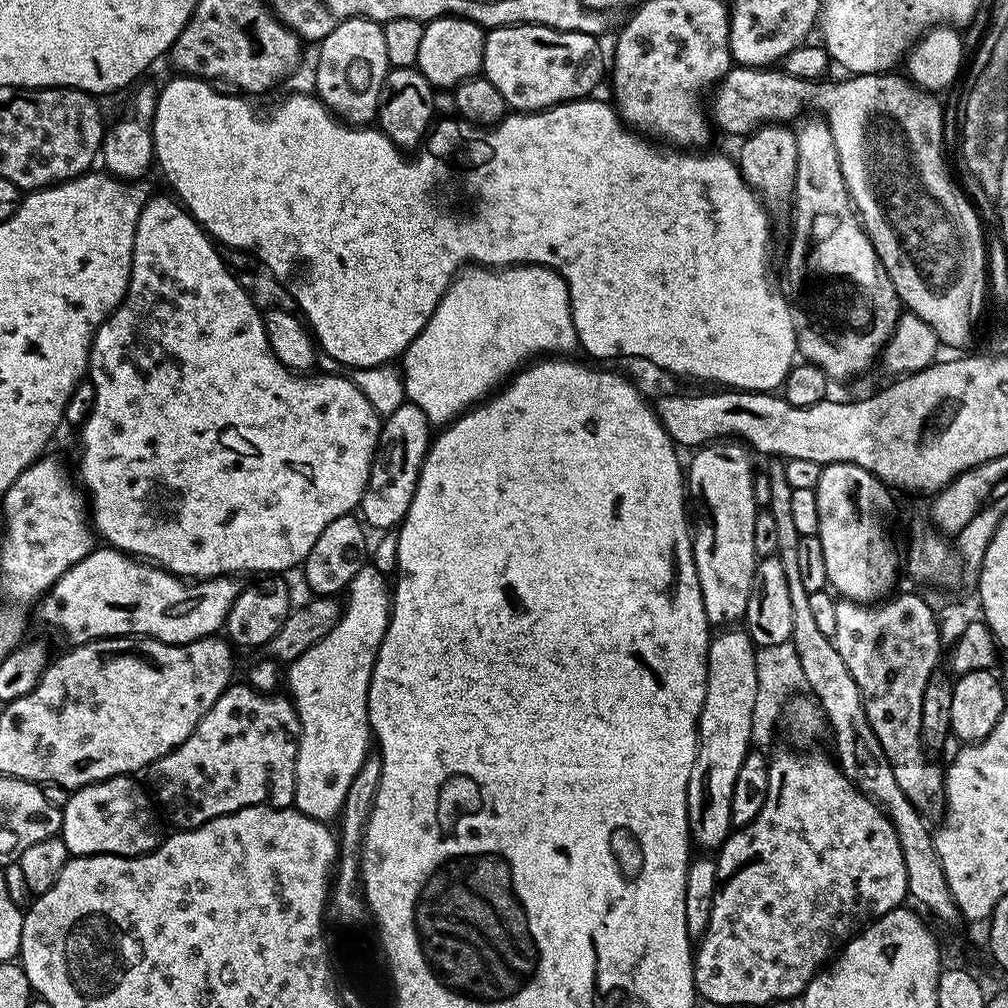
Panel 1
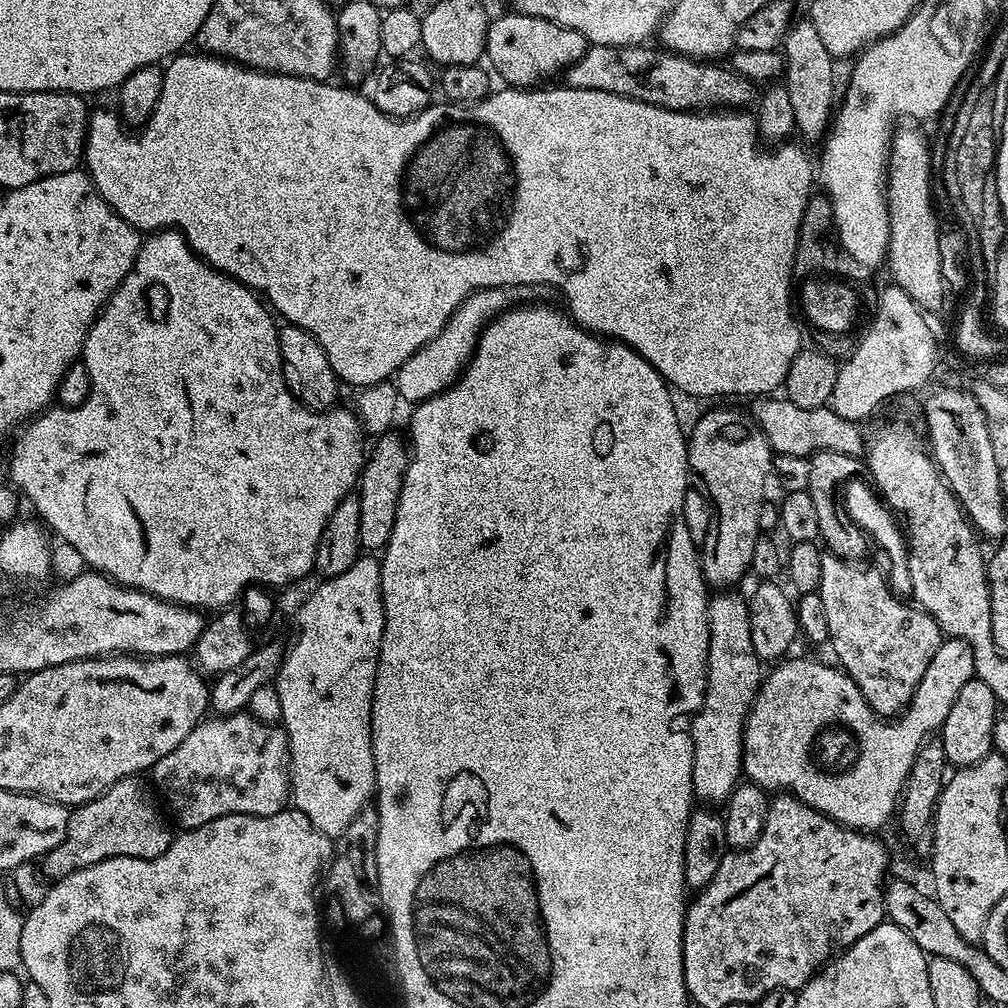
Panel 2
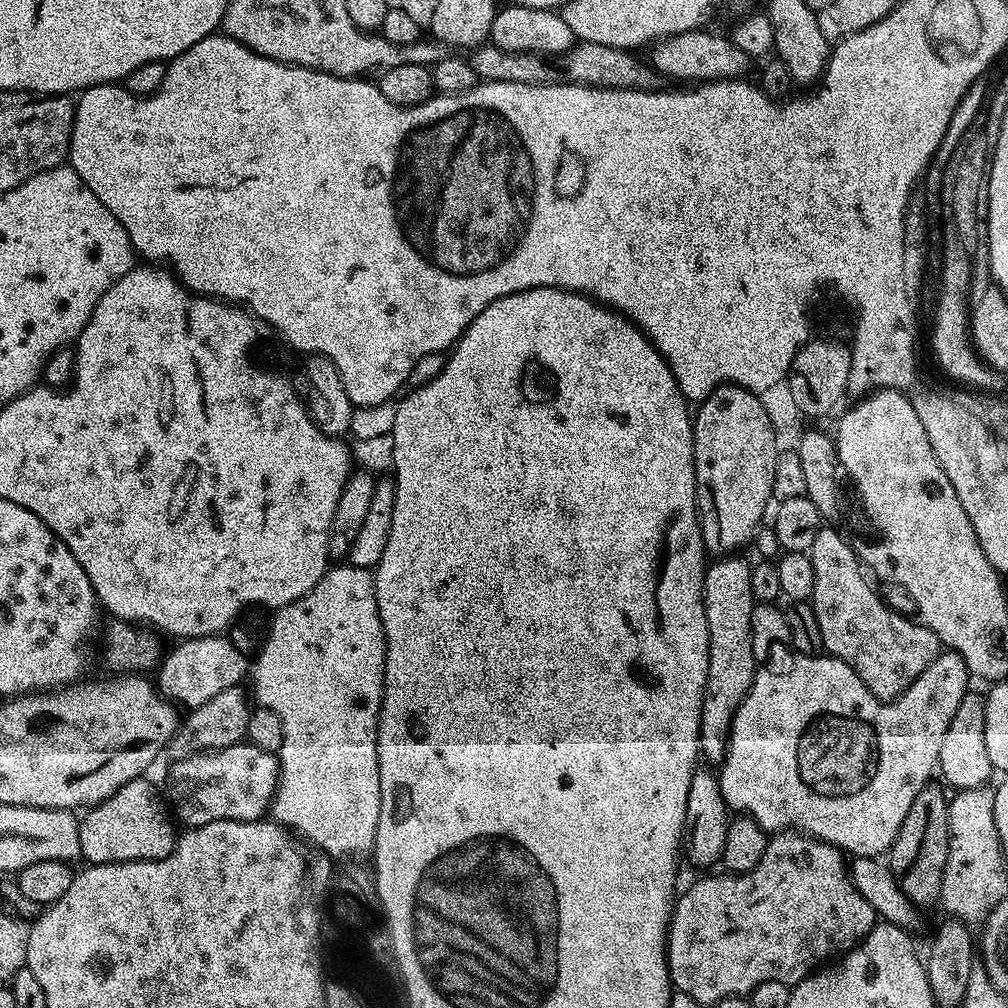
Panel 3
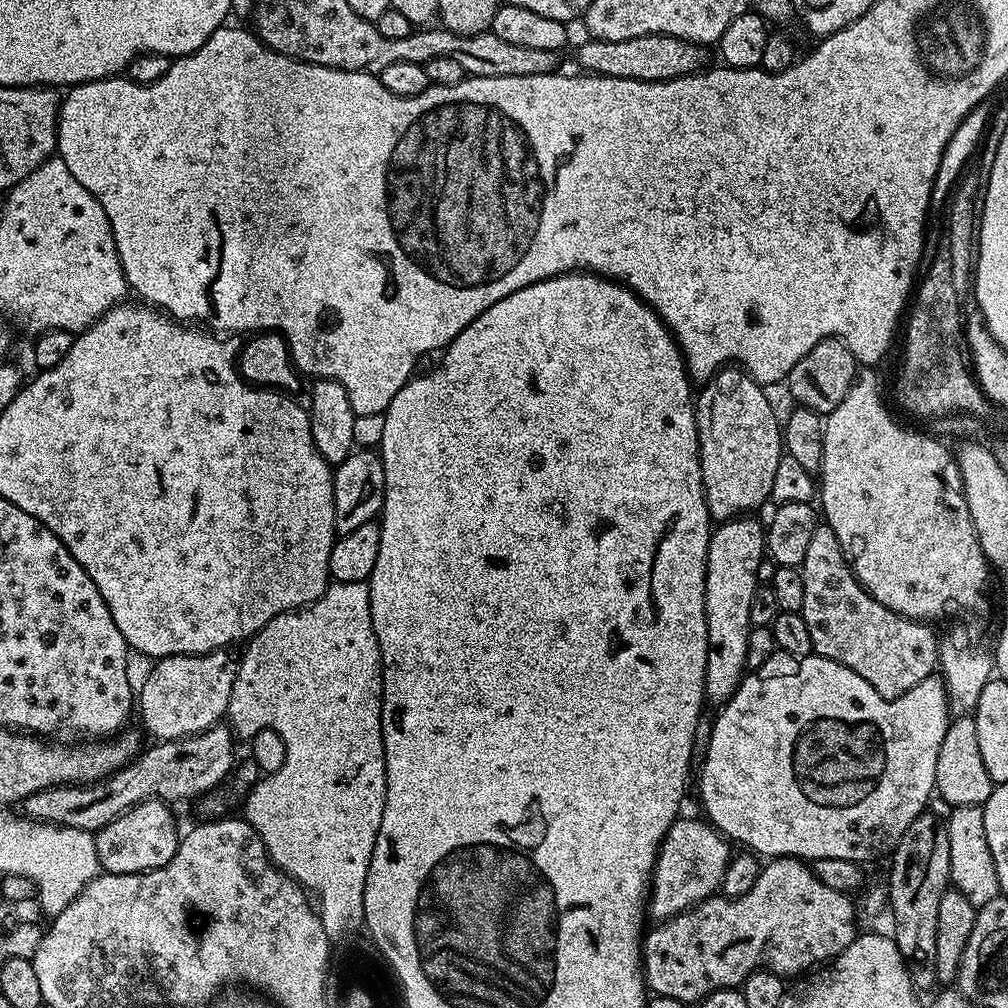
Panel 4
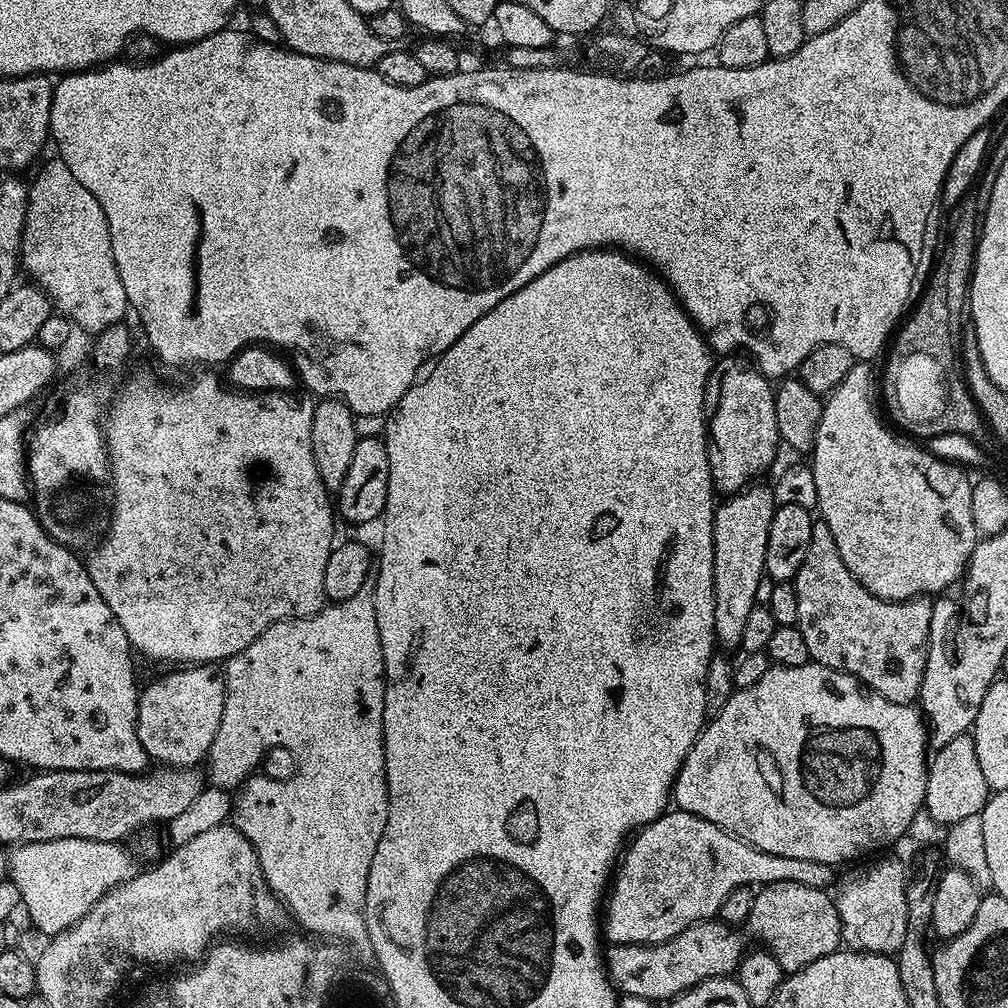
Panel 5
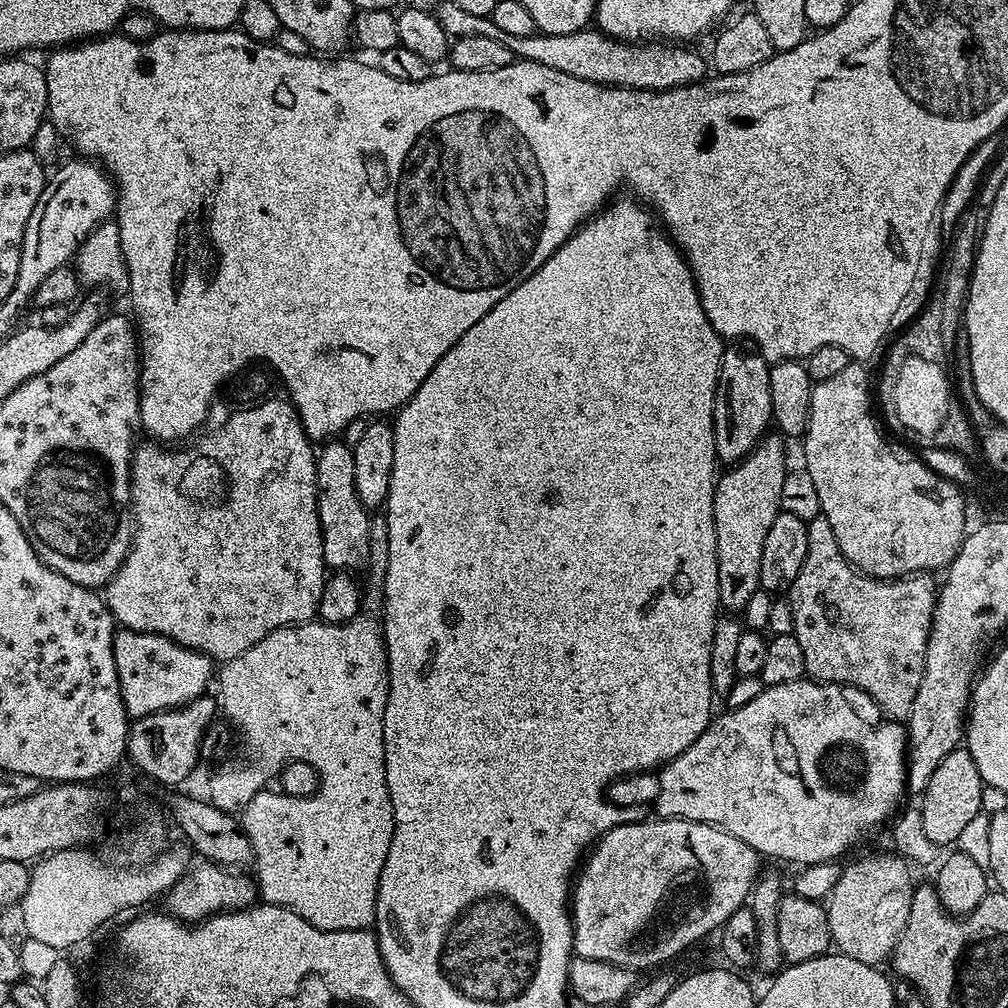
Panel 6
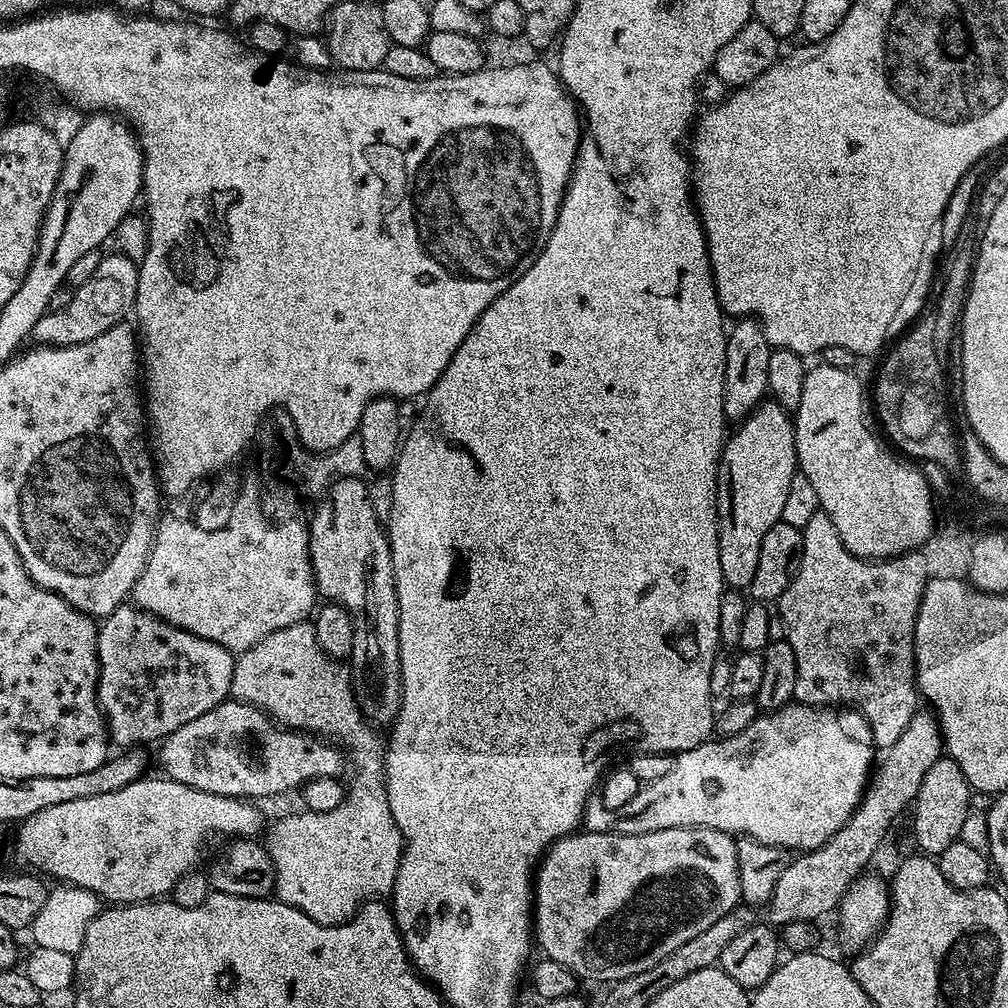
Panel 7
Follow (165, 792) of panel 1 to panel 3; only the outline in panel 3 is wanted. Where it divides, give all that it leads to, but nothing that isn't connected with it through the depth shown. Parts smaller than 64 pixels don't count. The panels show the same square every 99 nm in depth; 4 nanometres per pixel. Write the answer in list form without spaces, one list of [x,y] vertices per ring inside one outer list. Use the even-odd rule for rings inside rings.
[[[241,742],[230,746],[229,748],[223,748],[217,752],[200,752],[196,756],[186,756],[183,760],[175,761],[171,765],[173,768],[168,772],[168,796],[172,799],[171,811],[174,813],[175,819],[181,820],[184,823],[185,829],[201,828],[206,826],[210,822],[222,822],[223,820],[259,820],[271,809],[272,800],[276,797],[276,787],[280,781],[280,762],[277,753],[267,752],[266,750],[258,750],[258,746],[247,742]]]

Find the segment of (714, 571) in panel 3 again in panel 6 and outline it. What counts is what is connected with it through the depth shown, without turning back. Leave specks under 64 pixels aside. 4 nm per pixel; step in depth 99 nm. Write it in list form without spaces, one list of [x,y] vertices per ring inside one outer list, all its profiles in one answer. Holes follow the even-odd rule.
[[[766,434],[750,455],[731,465],[728,473],[716,481],[714,490],[714,530],[718,558],[718,594],[720,607],[725,613],[743,613],[750,596],[761,589],[762,542],[774,518],[781,512],[782,482],[790,471],[784,457],[785,441],[779,435]]]

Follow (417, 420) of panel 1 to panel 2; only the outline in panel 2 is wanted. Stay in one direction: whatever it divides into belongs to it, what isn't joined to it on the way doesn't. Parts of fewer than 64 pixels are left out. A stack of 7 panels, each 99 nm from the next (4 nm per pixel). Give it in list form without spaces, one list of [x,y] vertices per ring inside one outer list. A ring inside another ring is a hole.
[[[389,430],[379,437],[373,448],[371,445],[370,455],[365,459],[364,469],[360,471],[358,538],[361,549],[372,554],[379,553],[388,545],[388,539],[394,530],[394,522],[398,514],[398,498],[402,494],[402,482],[408,469],[410,455],[409,445],[406,443],[405,437],[401,436],[396,433],[396,430]]]

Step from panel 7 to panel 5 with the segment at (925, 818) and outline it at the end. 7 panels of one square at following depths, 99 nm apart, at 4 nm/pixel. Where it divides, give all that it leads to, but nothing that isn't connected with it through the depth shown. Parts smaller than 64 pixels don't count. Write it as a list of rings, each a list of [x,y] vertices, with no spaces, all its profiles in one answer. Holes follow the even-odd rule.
[[[965,734],[953,738],[952,741],[946,742],[946,746],[935,749],[928,766],[923,806],[923,809],[929,812],[930,818],[947,826],[962,822],[962,818],[978,816],[989,795],[990,789],[978,762],[975,735]]]

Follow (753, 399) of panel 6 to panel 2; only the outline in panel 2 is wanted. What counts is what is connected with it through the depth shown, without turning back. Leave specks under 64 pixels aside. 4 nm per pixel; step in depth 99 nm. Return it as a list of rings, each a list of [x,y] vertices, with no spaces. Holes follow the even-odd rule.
[[[732,408],[708,412],[687,437],[688,471],[712,507],[712,525],[702,540],[700,568],[713,589],[728,590],[750,572],[750,554],[762,534],[758,526],[758,508],[766,500],[764,479],[772,472],[772,448],[766,434],[751,415]]]

